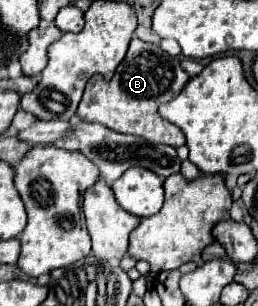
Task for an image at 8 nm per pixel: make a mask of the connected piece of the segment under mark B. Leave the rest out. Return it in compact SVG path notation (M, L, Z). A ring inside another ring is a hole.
M132 38L126 58L116 68L112 80L104 80L102 76L92 76L86 84L82 102L76 110L78 120L84 122L98 122L106 128L120 132L120 134L138 134L156 144L168 146L184 146L186 138L180 128L162 120L158 116L158 106L162 102L172 100L180 94L184 84L188 82L188 74L182 70L178 58L168 56L154 44L142 42L140 38Z

